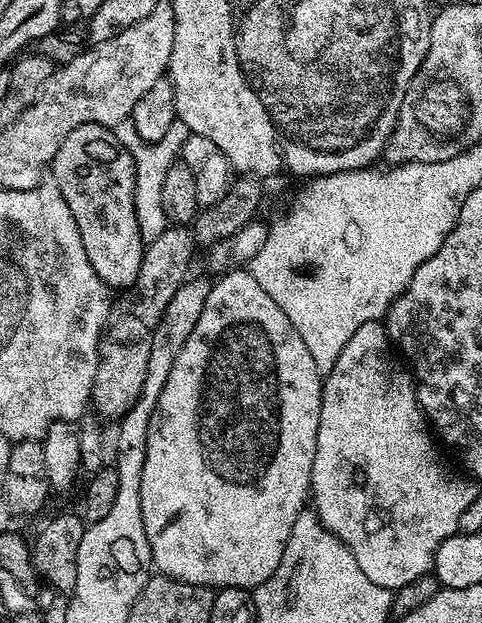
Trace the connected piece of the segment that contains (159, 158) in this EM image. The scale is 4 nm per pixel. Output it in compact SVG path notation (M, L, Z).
M131 118L120 120L112 127L115 139L119 145L131 155L135 161L135 217L138 221L140 238L148 244L158 237L168 227L165 219L165 211L162 209L163 180L170 166L179 158L182 144L185 143L190 131L179 119L170 125L166 135L158 142L144 142L134 130Z

